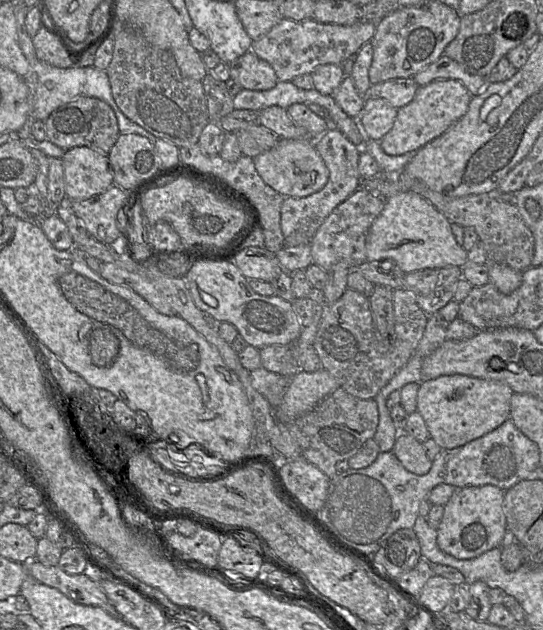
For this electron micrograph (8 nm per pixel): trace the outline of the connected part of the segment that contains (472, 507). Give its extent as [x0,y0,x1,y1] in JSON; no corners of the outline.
[437,485,508,559]

